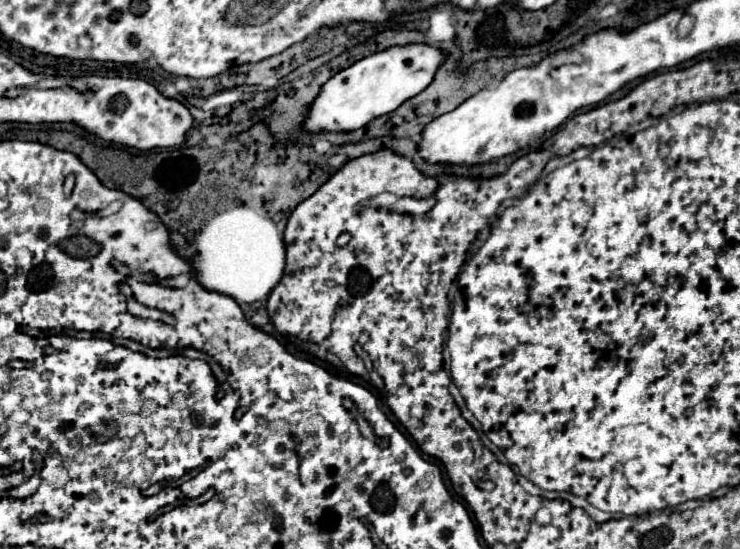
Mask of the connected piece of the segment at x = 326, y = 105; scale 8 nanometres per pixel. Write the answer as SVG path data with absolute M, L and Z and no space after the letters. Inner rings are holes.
M409 44L393 46L355 62L353 66L337 72L321 86L319 94L309 104L309 110L303 120L303 130L309 134L317 134L323 130L353 132L367 126L377 116L393 112L405 100L423 92L431 84L443 58L445 56L433 46Z

